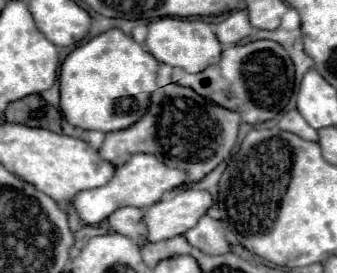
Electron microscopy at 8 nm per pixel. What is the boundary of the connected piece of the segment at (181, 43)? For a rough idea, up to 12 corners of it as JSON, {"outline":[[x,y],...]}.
{"outline":[[194,18],[148,24],[146,50],[164,64],[200,72],[222,44]]}

